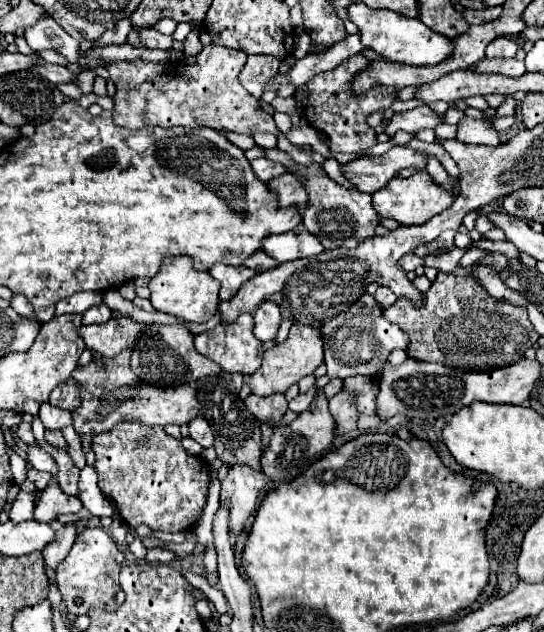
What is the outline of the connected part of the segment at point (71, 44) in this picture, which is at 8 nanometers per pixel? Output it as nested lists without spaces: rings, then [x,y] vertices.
[[[42,19],[38,21],[34,27],[26,29],[24,33],[26,41],[34,51],[42,51],[42,49],[54,49],[58,53],[62,53],[66,59],[68,59],[68,69],[70,73],[78,75],[82,71],[88,71],[86,67],[80,67],[78,65],[78,51],[80,51],[80,45],[74,37],[70,37],[54,19]]]

